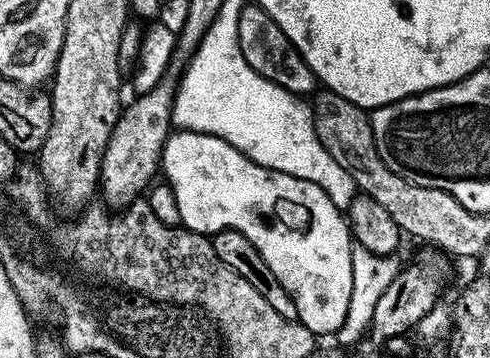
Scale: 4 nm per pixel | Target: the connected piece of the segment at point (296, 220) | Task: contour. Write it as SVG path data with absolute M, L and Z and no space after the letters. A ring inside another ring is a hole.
M175 132L166 142L166 147L162 151L160 165L164 173L166 169L165 180L176 195L176 207L180 207L180 219L185 228L191 229L193 233L203 235L213 235L221 229L235 229L243 233L254 244L256 251L260 251L260 255L264 255L264 263L268 263L268 267L272 267L272 275L276 275L276 279L280 279L280 287L284 287L284 291L288 291L288 295L296 303L298 321L301 325L308 327L308 331L312 331L316 335L322 335L322 333L337 334L339 327L342 326L344 319L348 315L348 303L352 299L352 255L350 254L352 238L350 236L350 226L343 210L335 207L332 199L328 199L326 192L320 187L316 187L316 183L311 181L296 179L287 173L260 167L255 161L249 161L239 149L232 147L224 139L213 137L207 133Z

